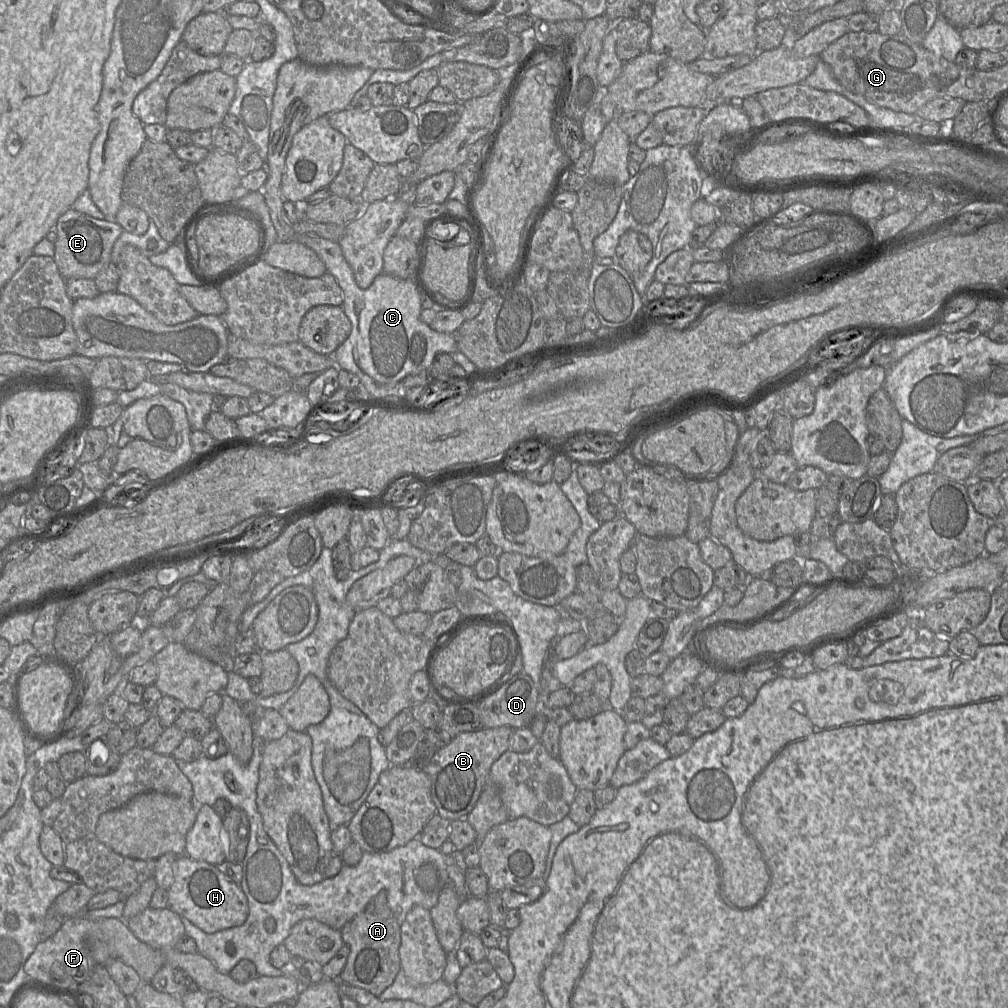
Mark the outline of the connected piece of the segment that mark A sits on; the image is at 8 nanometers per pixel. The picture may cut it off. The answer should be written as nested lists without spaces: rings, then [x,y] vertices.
[[[380,891],[363,911],[340,929],[342,940],[350,952],[338,980],[379,997],[393,983],[400,970],[400,926],[388,905],[385,891]]]

